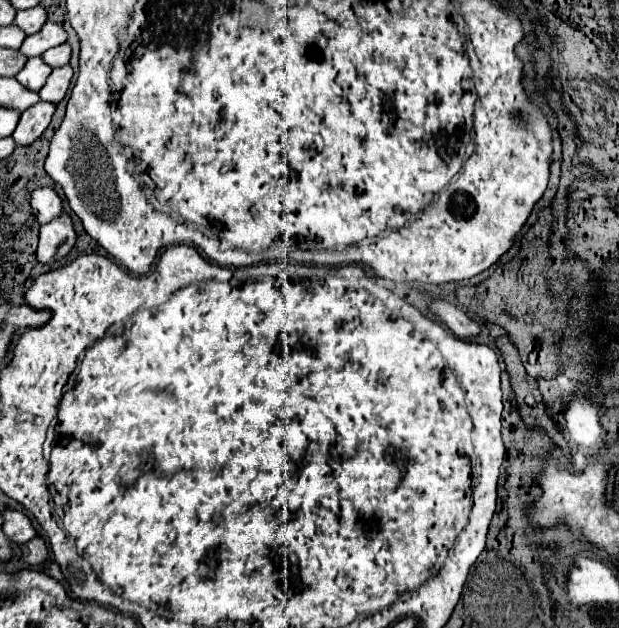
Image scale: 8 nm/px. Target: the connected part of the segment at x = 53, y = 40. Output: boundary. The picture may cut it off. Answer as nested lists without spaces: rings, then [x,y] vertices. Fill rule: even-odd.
[[[46,21],[46,25],[42,27],[42,31],[34,33],[32,37],[26,37],[20,51],[26,55],[26,57],[36,57],[36,55],[42,55],[44,51],[64,43],[68,39],[68,33],[64,31],[62,25],[58,23],[52,23],[52,21]]]

